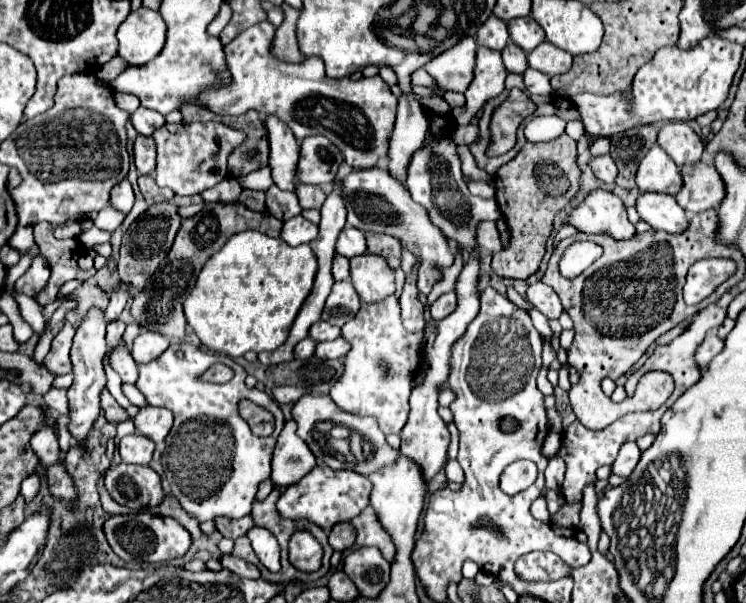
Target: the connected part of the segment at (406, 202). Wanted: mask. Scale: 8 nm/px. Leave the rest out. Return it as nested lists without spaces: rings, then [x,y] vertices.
[[[367,168],[367,170],[353,170],[343,180],[343,194],[347,196],[347,224],[361,232],[375,232],[375,234],[389,234],[401,242],[405,248],[419,258],[417,287],[428,295],[437,280],[441,280],[441,270],[453,264],[453,250],[449,248],[447,238],[443,232],[431,222],[427,208],[417,204],[405,184],[393,178],[387,170],[381,168]]]

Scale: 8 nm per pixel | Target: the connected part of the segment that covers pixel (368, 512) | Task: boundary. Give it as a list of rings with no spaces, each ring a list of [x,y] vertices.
[[[369,504],[359,516],[351,518],[349,524],[351,524],[351,526],[355,528],[355,532],[357,532],[355,544],[357,544],[359,548],[361,548],[361,546],[375,546],[375,548],[381,550],[383,558],[385,558],[389,564],[395,562],[395,552],[397,552],[397,550],[395,550],[395,544],[393,544],[391,536],[385,532],[385,528],[381,526],[381,522],[379,522],[379,518],[377,518],[377,514],[375,514],[375,510],[373,510],[371,504]]]

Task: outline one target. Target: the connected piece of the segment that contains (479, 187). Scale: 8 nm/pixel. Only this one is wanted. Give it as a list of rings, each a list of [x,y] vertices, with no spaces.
[[[463,175],[463,179],[465,180],[467,186],[469,188],[469,191],[474,196],[480,196],[483,198],[491,198],[495,195],[494,187],[492,187],[486,183],[483,183],[483,182],[469,180],[469,178],[467,178],[467,176],[465,176],[465,175]]]

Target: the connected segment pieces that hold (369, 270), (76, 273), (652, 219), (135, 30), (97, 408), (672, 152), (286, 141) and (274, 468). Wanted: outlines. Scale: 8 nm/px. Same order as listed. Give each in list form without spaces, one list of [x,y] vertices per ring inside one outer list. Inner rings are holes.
[[[355,256],[351,258],[351,280],[361,302],[375,304],[395,294],[395,278],[391,268],[381,256]]]
[[[37,224],[35,226],[35,242],[39,246],[41,256],[47,260],[51,268],[51,276],[47,280],[47,286],[35,296],[35,302],[41,306],[47,306],[55,302],[59,288],[67,280],[87,280],[95,270],[81,270],[77,266],[77,258],[81,254],[81,242],[79,240],[57,240],[53,234],[51,224]]]
[[[641,194],[637,200],[637,212],[641,220],[651,224],[655,230],[665,230],[669,234],[681,234],[689,226],[685,210],[677,204],[673,196],[663,194]]]
[[[139,8],[127,16],[117,30],[119,50],[127,66],[143,66],[153,60],[165,46],[165,22],[159,12]]]
[[[89,308],[85,318],[81,320],[77,334],[73,338],[73,346],[71,346],[71,362],[73,362],[73,384],[67,390],[67,398],[69,398],[69,432],[71,436],[77,440],[79,446],[85,444],[85,438],[89,436],[91,426],[95,424],[95,420],[99,418],[101,412],[101,400],[99,394],[107,384],[105,378],[105,368],[103,368],[103,358],[109,350],[107,342],[105,342],[105,318],[103,318],[103,310],[99,308]]]
[[[667,122],[657,138],[657,144],[675,160],[675,164],[695,164],[705,150],[699,134],[685,122]]]
[[[267,116],[265,126],[269,130],[269,168],[273,172],[273,180],[281,190],[295,192],[299,144],[287,124],[275,120],[275,116]]]
[[[293,420],[285,422],[285,428],[281,430],[275,444],[275,452],[271,460],[271,482],[279,488],[297,484],[317,464],[313,452],[297,436],[295,430],[297,424]]]

